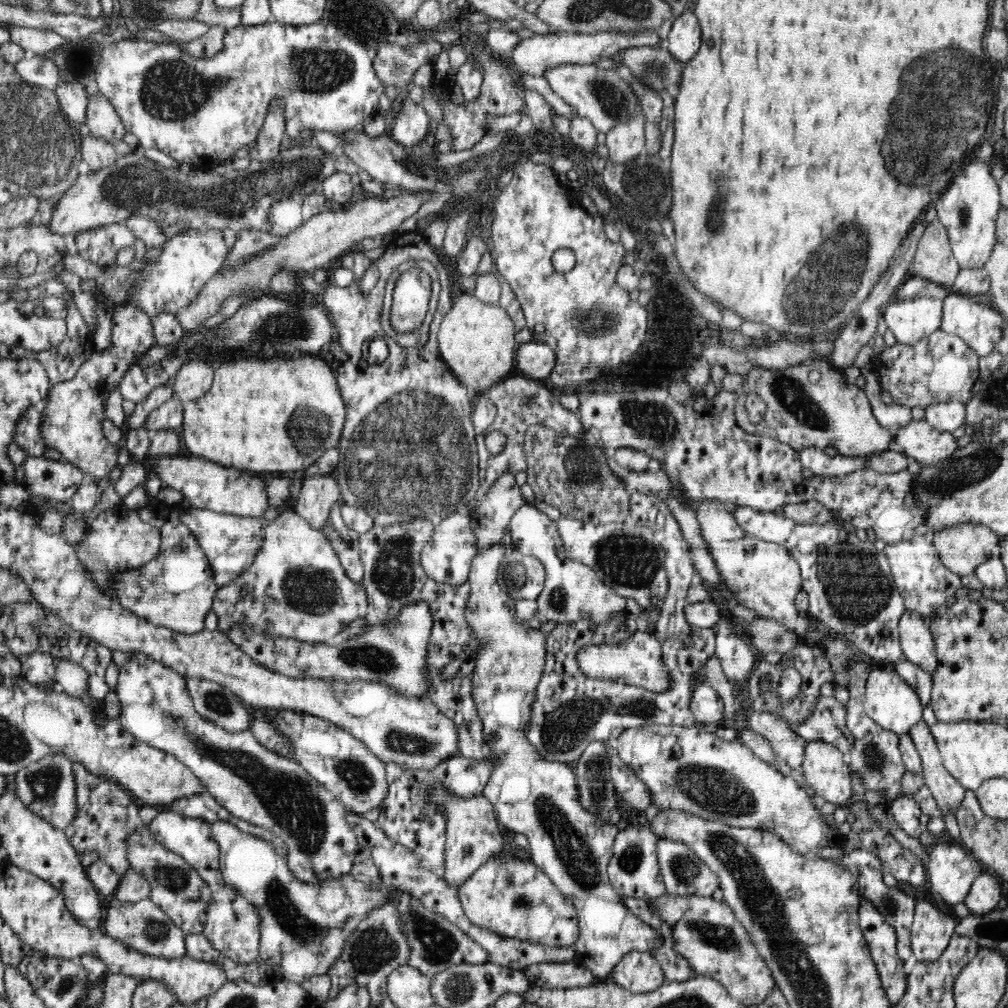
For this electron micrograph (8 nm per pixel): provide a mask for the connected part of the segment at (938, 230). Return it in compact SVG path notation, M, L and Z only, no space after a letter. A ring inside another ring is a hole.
M938 220L930 223L918 241L910 272L913 276L925 278L952 290L960 269L944 226Z

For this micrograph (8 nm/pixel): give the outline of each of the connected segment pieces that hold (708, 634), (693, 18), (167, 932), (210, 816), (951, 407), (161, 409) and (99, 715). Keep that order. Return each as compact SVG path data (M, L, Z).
M622 611L616 613L610 620L598 623L594 620L577 620L572 622L557 623L554 629L545 636L546 662L544 662L543 676L536 686L535 702L531 708L531 720L528 722L528 741L536 747L536 751L544 756L544 759L562 762L573 765L579 760L586 746L594 741L612 740L615 741L624 731L638 728L648 723L661 725L678 725L686 728L698 725L690 704L693 700L696 678L703 681L700 670L704 668L706 660L716 652L715 628L698 628L691 626L689 640L691 645L686 649L681 641L675 637L668 637L662 645L662 659L664 666L672 676L672 688L662 694L650 693L637 686L630 686L620 679L598 679L584 675L580 665L576 663L576 654L582 646L593 644L618 644L626 638L630 638L638 631L636 621L630 615Z
M686 9L681 15L676 16L665 46L673 58L685 64L692 60L700 45L701 26L698 17Z
M112 897L108 910L106 910L106 918L104 918L104 930L106 930L105 935L118 940L126 947L132 947L136 951L150 956L166 960L186 956L185 933L177 928L171 922L171 918L150 898L133 904L133 902L124 902Z
M207 792L200 795L184 796L184 798L174 800L171 804L170 811L180 813L180 815L187 817L196 817L209 823L218 820L226 820L229 823L232 820L232 816Z
M960 401L934 403L924 408L925 421L939 432L954 432L965 425L965 404Z
M176 394L153 411L142 424L152 434L158 430L180 430L184 423L184 405Z
M62 659L58 662L56 668L56 680L58 686L68 695L78 698L78 700L86 703L89 706L99 708L93 712L95 724L97 726L104 726L106 724L106 713L104 713L103 700L95 700L88 692L88 671L68 659Z

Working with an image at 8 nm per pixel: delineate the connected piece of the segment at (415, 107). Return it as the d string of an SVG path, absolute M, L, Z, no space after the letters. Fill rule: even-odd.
M402 96L401 107L394 119L392 138L405 147L413 148L421 142L428 132L430 117L424 107L412 99Z

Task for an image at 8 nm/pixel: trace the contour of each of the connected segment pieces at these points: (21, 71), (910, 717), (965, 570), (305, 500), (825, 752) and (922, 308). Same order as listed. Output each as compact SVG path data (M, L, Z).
M36 55L23 57L15 64L16 73L25 81L55 91L59 84L59 69L54 61Z
M889 667L871 670L865 682L864 710L882 728L898 734L909 732L909 728L922 720L923 704L911 686Z
M960 523L938 529L933 544L950 571L973 576L976 567L997 555L1000 536L988 525Z
M333 474L312 479L303 478L303 486L294 510L306 519L314 530L322 530L326 526L330 508L336 503L342 503L341 491Z
M806 742L804 746L804 785L821 801L826 800L838 807L852 807L848 801L852 794L851 772L847 756L826 742Z
M934 297L892 300L882 315L896 342L912 344L941 328L943 301Z

